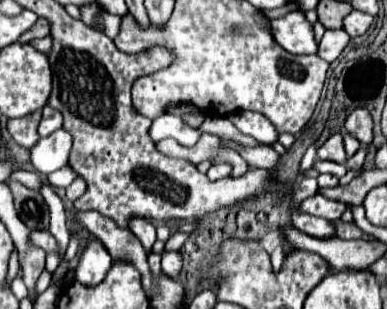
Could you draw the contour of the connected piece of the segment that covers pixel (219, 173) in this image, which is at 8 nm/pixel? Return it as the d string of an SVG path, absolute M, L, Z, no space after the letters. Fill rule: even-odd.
M227 163L211 165L211 169L207 171L207 177L211 181L217 181L217 179L223 179L223 177L229 177L229 175L231 175L231 165L227 165Z

